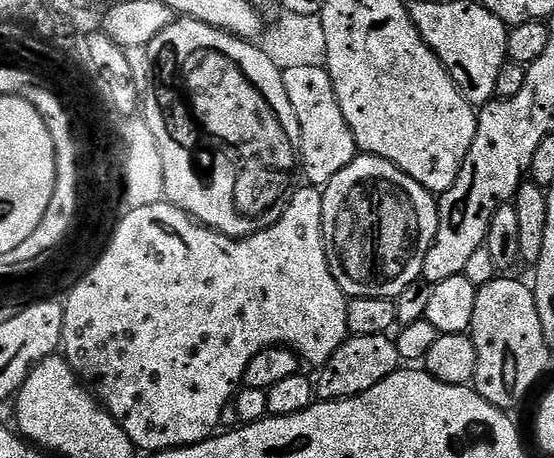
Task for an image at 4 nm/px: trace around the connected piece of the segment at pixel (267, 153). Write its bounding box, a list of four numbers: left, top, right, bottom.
[144,16,300,237]

